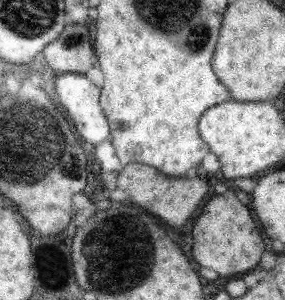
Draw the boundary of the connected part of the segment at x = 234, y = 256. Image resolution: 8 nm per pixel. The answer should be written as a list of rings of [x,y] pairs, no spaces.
[[[227,191],[223,195],[213,197],[205,207],[203,213],[197,219],[197,225],[193,227],[193,255],[201,267],[209,267],[217,271],[219,275],[235,275],[235,273],[247,273],[253,269],[265,251],[261,233],[257,229],[255,219],[251,217],[251,211],[235,197],[233,191]]]

